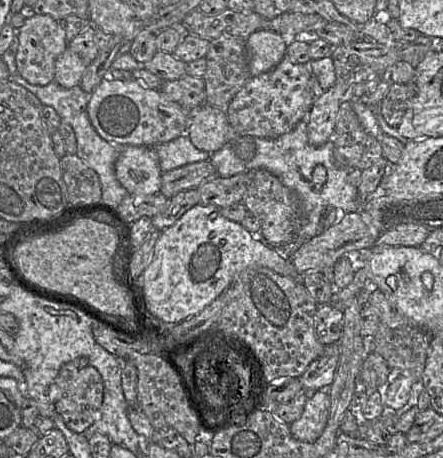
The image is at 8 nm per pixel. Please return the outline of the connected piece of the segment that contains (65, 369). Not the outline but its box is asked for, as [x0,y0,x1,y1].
[50,357,104,433]

